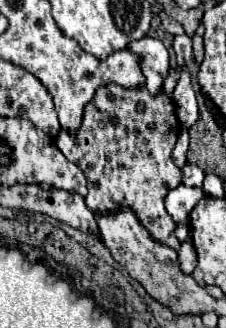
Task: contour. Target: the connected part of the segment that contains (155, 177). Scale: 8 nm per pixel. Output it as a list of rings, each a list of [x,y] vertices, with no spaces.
[[[108,84],[98,88],[96,96],[86,104],[80,128],[74,134],[62,130],[56,136],[56,144],[86,174],[86,206],[92,212],[128,206],[138,214],[154,240],[178,250],[180,242],[174,236],[176,224],[164,208],[166,194],[182,184],[182,170],[172,162],[178,130],[174,104],[166,92],[152,96],[144,86],[122,88]]]

